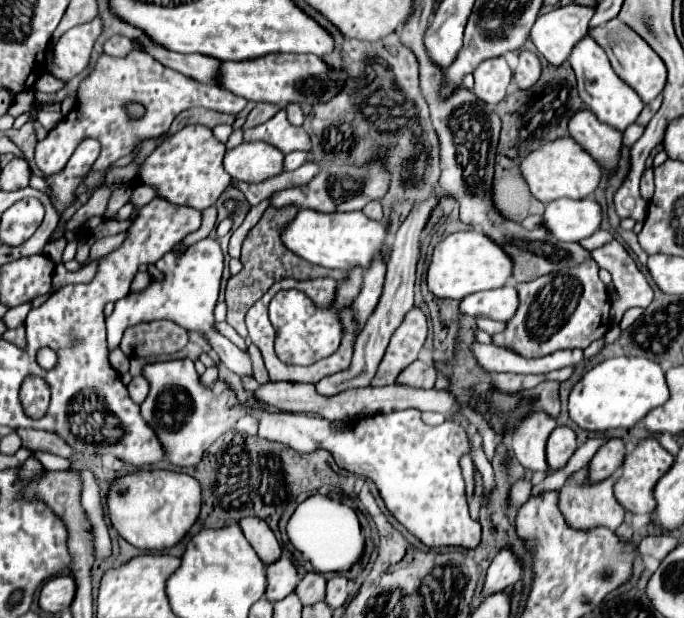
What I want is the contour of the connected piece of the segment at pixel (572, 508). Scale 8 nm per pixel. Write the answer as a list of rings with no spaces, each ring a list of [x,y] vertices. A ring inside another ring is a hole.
[[[616,475],[600,483],[594,483],[590,487],[566,483],[558,491],[558,505],[562,509],[566,523],[574,525],[576,529],[608,527],[614,531],[616,527],[620,527],[626,513],[612,513],[618,511],[620,505],[616,501],[604,501],[604,499],[612,499],[614,481]]]

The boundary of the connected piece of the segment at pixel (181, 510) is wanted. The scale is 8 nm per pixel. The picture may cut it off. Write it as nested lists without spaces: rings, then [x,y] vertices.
[[[140,469],[110,481],[106,505],[110,523],[122,539],[144,551],[162,551],[176,545],[196,521],[200,513],[200,483],[178,471]]]

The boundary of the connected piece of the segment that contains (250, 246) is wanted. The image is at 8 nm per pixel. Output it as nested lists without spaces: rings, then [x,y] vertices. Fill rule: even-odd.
[[[288,205],[288,207],[282,207],[282,209],[276,209],[276,207],[268,207],[260,219],[260,223],[248,233],[244,245],[242,245],[242,255],[240,255],[240,261],[242,261],[242,271],[232,275],[228,279],[228,285],[226,285],[226,305],[228,305],[228,317],[226,317],[226,323],[232,325],[236,329],[238,335],[246,337],[246,325],[244,325],[244,315],[246,311],[280,279],[286,279],[286,277],[294,277],[294,279],[314,279],[314,277],[334,277],[336,281],[342,281],[344,279],[344,271],[330,271],[326,267],[318,267],[314,263],[308,263],[304,259],[300,259],[298,255],[294,255],[292,251],[288,251],[282,243],[280,243],[280,229],[290,221],[294,219],[294,215],[298,213],[298,209],[294,205]]]

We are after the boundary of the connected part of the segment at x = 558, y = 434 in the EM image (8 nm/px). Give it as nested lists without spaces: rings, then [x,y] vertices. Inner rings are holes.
[[[556,427],[546,445],[546,463],[552,469],[562,469],[576,451],[576,435],[570,427]]]

